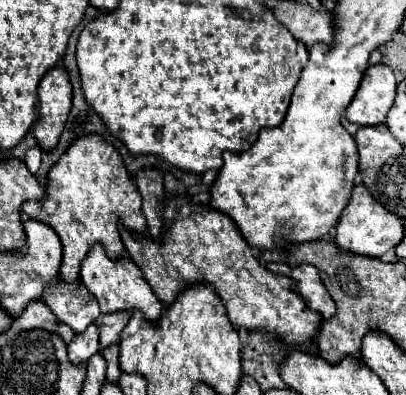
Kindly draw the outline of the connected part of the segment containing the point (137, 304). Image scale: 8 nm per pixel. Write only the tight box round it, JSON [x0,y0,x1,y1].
[81,243,163,323]

